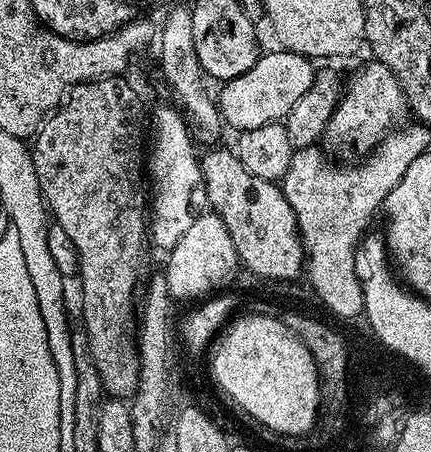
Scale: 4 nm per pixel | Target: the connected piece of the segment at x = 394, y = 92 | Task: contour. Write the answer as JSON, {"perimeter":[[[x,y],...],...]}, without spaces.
{"perimeter":[[[369,62],[349,83],[347,80],[326,130],[326,140],[328,139],[330,146],[349,147],[360,154],[360,157],[371,152],[376,144],[399,124],[396,122],[406,115],[404,92],[394,73],[380,62]]]}

